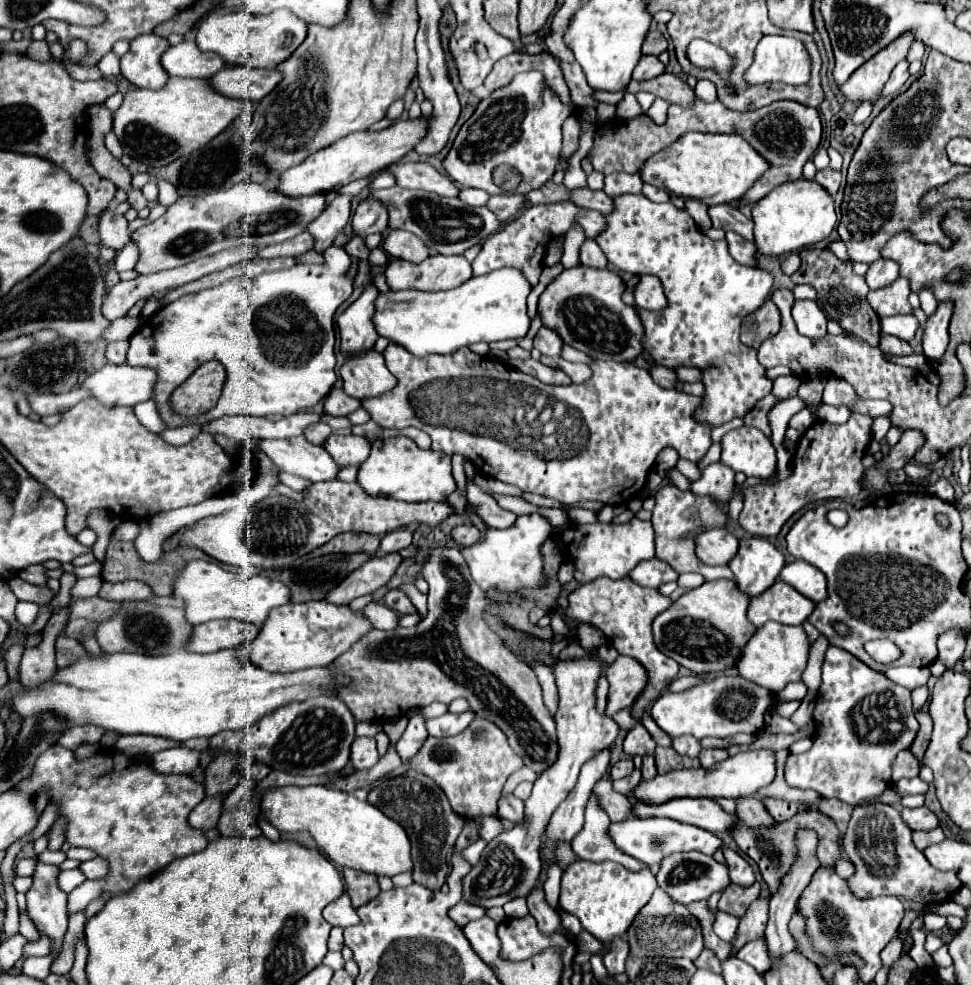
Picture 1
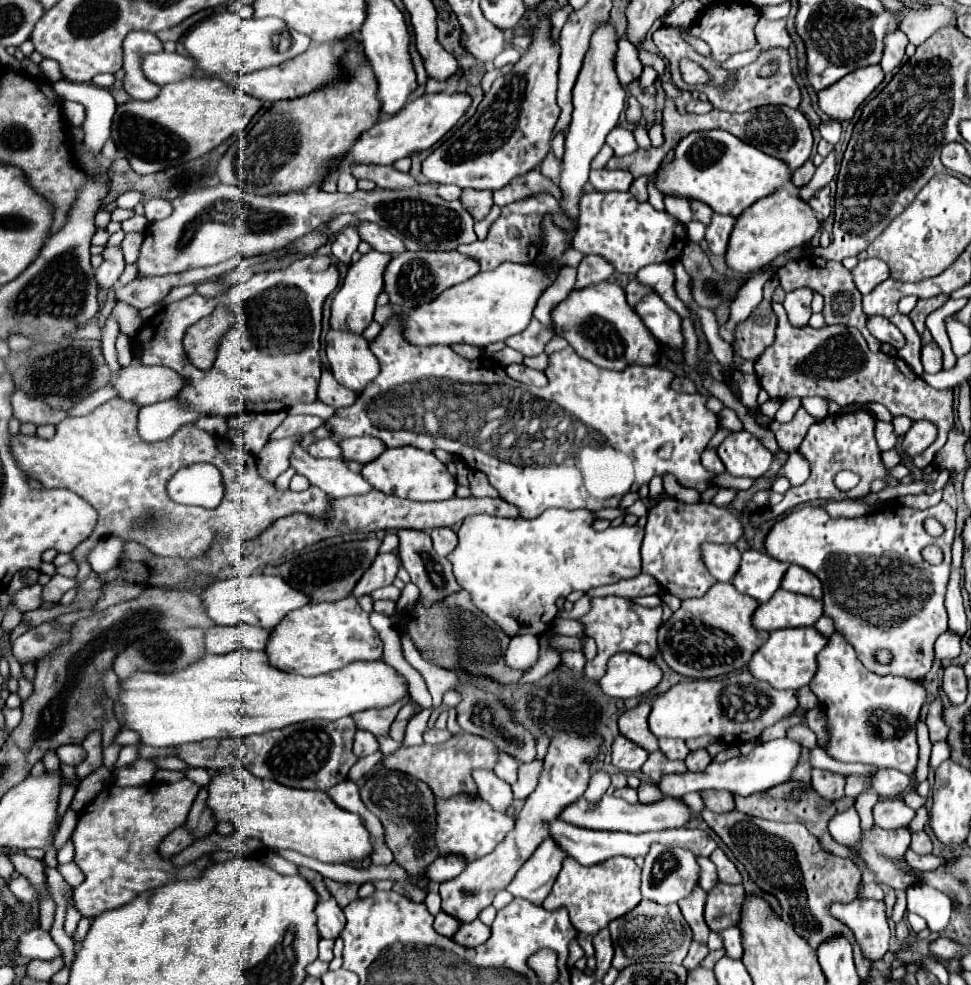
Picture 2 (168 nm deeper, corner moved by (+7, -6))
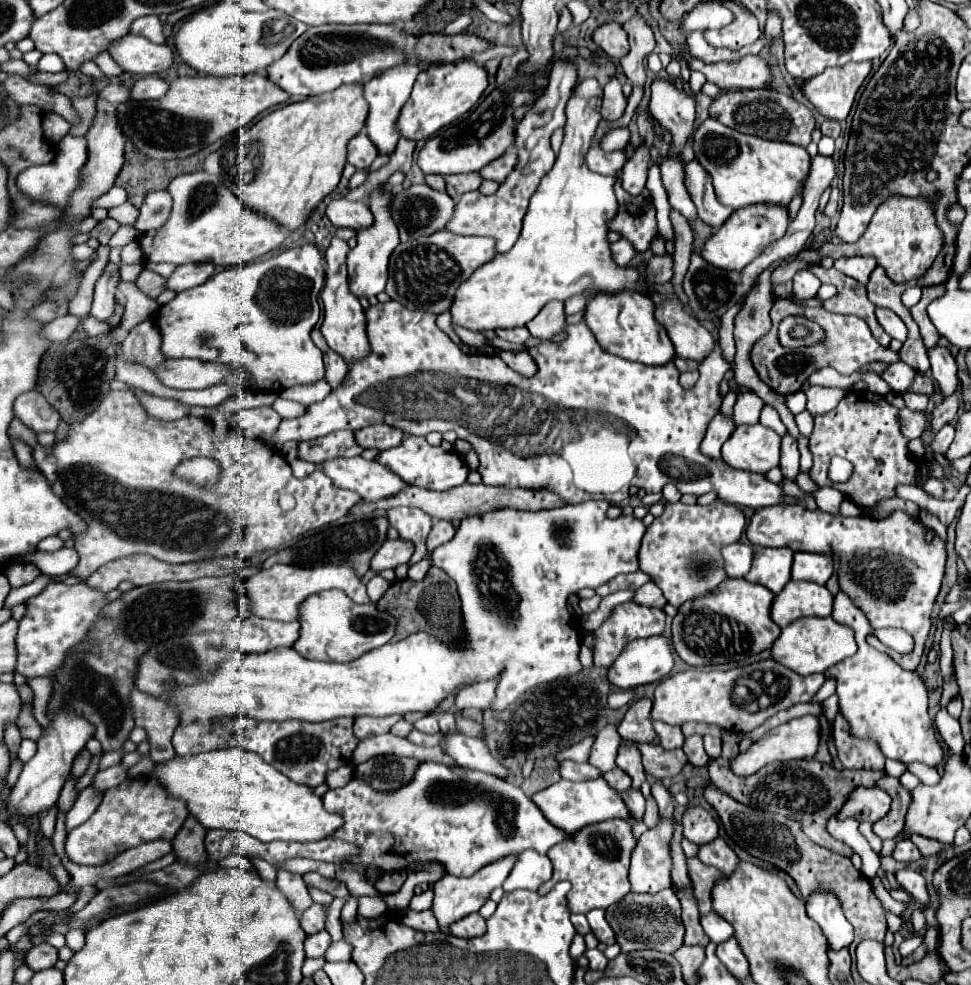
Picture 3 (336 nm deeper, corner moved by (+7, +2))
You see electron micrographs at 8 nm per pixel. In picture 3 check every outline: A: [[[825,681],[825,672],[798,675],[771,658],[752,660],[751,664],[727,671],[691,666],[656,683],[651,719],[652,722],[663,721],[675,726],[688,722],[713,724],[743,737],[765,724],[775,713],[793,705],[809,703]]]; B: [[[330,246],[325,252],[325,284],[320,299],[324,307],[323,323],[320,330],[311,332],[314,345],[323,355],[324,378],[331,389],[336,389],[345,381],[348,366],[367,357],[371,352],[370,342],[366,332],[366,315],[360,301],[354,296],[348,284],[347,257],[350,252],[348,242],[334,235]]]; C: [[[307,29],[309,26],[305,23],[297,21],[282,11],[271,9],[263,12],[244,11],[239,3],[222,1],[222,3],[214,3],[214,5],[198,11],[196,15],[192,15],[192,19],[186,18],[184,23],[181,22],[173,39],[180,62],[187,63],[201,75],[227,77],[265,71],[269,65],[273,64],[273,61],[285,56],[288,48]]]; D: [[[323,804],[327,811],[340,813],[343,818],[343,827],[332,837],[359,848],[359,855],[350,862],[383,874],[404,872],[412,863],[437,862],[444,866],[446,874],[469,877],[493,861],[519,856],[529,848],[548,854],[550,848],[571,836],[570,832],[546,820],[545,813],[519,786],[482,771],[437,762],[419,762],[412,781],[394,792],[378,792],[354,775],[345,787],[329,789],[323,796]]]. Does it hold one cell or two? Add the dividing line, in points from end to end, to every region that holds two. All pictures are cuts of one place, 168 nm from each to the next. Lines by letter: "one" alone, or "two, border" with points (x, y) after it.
A: one
B: two, border (320, 330), (325, 343), (348, 365)
C: one
D: one

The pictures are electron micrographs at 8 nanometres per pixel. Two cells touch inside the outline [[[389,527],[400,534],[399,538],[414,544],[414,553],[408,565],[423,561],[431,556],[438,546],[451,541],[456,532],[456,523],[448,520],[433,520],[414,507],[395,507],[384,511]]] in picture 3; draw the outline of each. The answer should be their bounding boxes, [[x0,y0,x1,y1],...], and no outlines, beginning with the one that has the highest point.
[[384,507,433,565],[427,520,456,552]]

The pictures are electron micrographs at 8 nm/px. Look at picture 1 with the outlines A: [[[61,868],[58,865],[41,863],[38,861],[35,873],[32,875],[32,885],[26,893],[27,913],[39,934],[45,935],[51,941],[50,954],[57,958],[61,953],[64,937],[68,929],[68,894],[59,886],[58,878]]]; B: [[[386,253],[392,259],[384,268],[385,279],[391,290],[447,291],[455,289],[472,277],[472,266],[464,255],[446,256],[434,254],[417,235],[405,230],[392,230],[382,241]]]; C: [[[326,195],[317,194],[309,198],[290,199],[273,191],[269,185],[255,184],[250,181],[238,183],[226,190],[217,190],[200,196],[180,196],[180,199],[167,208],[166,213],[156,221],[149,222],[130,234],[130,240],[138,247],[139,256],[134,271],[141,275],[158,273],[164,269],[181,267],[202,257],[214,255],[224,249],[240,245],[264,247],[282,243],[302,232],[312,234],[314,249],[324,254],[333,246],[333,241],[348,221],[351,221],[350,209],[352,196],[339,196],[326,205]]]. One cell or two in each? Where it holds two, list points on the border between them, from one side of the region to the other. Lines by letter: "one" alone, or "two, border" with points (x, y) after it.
A: one
B: two, border (433, 255), (417, 263), (403, 258), (392, 259)
C: two, border (327, 205), (315, 218), (304, 231)

